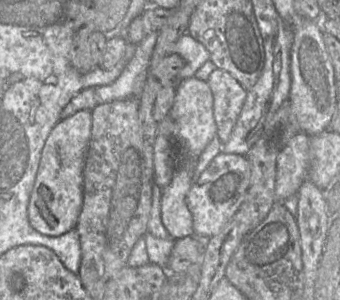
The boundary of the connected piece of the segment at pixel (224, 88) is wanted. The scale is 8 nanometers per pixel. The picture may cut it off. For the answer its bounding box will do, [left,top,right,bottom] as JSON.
[206,68,247,144]

